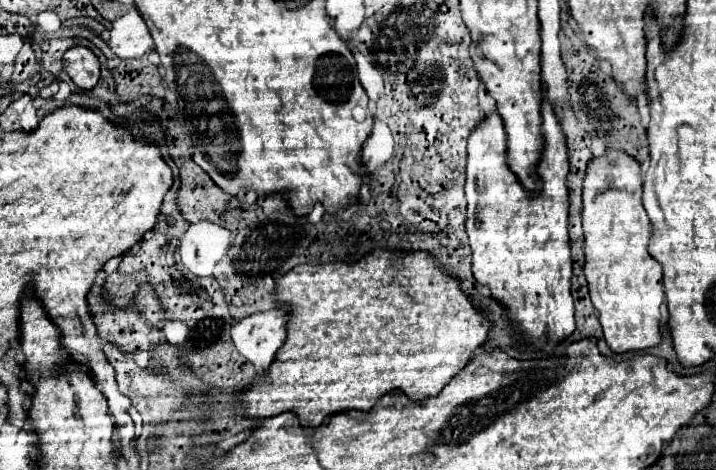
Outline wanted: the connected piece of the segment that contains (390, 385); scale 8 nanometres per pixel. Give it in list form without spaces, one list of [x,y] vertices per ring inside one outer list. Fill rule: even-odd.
[[[377,249],[369,255],[363,255],[357,263],[323,263],[323,265],[297,265],[295,269],[291,269],[289,273],[285,273],[281,279],[277,279],[277,289],[275,289],[275,301],[285,307],[289,321],[287,321],[287,339],[281,345],[281,349],[277,349],[275,361],[271,363],[271,367],[267,369],[267,373],[263,375],[255,375],[253,381],[241,391],[239,401],[243,407],[243,417],[249,419],[263,419],[263,417],[273,417],[285,411],[297,413],[299,415],[299,423],[303,423],[303,427],[317,427],[323,423],[325,417],[331,417],[335,413],[341,411],[349,411],[349,409],[359,409],[359,411],[369,411],[377,399],[381,399],[385,393],[391,391],[401,391],[405,393],[409,399],[413,401],[421,401],[433,395],[439,395],[441,389],[445,387],[445,383],[449,383],[449,379],[453,379],[451,375],[459,369],[463,369],[467,365],[467,359],[471,357],[471,353],[475,353],[489,335],[491,323],[487,321],[485,313],[477,311],[469,297],[461,291],[461,285],[457,279],[453,279],[451,275],[447,275],[437,261],[425,253],[425,251],[413,251],[413,253],[403,253],[403,251],[385,251],[385,249]]]

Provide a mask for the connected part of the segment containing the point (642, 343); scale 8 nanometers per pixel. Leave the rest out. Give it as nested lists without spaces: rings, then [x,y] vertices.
[[[609,149],[603,157],[593,159],[589,163],[589,167],[587,167],[587,175],[585,175],[585,183],[583,183],[583,231],[585,231],[585,265],[583,265],[583,271],[585,271],[587,283],[589,283],[591,301],[593,301],[595,309],[599,311],[599,321],[601,321],[601,327],[603,327],[605,341],[607,341],[607,345],[609,345],[609,349],[613,353],[643,351],[643,349],[649,349],[649,347],[655,347],[655,345],[661,343],[661,321],[659,319],[661,319],[661,305],[665,301],[665,295],[663,295],[663,273],[661,273],[659,263],[647,251],[647,245],[649,245],[649,239],[651,239],[651,223],[649,223],[649,217],[645,215],[643,203],[641,203],[641,191],[643,191],[641,167],[639,167],[639,163],[633,157],[629,157],[623,151],[611,151]]]

